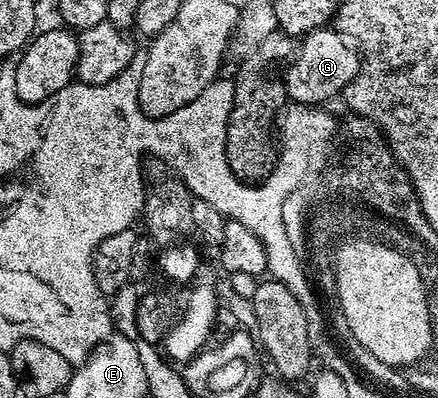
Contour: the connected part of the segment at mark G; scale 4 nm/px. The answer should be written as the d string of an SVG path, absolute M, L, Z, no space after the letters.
M325 27L307 33L299 42L294 56L287 62L282 80L289 98L297 105L323 106L331 97L339 98L344 88L360 70L360 55L355 44L335 28Z

